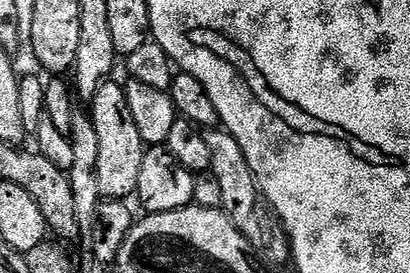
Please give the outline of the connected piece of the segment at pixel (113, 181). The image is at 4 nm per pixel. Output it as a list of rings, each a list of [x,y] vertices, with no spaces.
[[[105,81],[90,100],[92,124],[98,132],[98,189],[105,200],[128,201],[138,189],[138,176],[142,173],[142,157],[146,144],[138,134],[130,105],[126,105],[126,93],[116,81]]]

